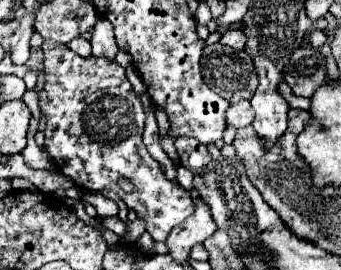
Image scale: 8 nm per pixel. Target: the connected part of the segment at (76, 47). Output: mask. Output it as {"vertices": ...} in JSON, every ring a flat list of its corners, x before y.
{"vertices":[[80,36,80,38,70,40,70,42,68,42,68,48,74,50,76,54,80,54,80,56,88,56,88,54,90,54,90,42,88,42,86,36]]}

